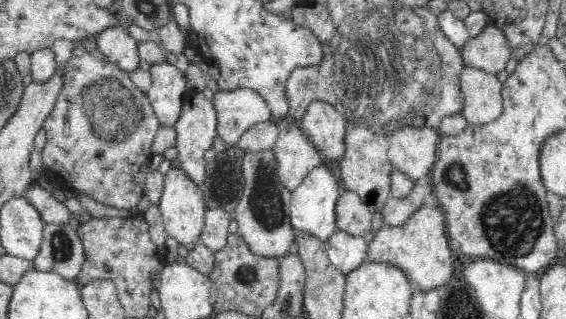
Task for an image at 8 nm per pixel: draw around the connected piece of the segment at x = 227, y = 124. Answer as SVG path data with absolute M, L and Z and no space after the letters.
M237 87L230 91L221 89L214 96L210 96L210 99L216 110L216 136L222 138L227 146L235 146L238 138L252 124L274 119L265 98L251 88Z

